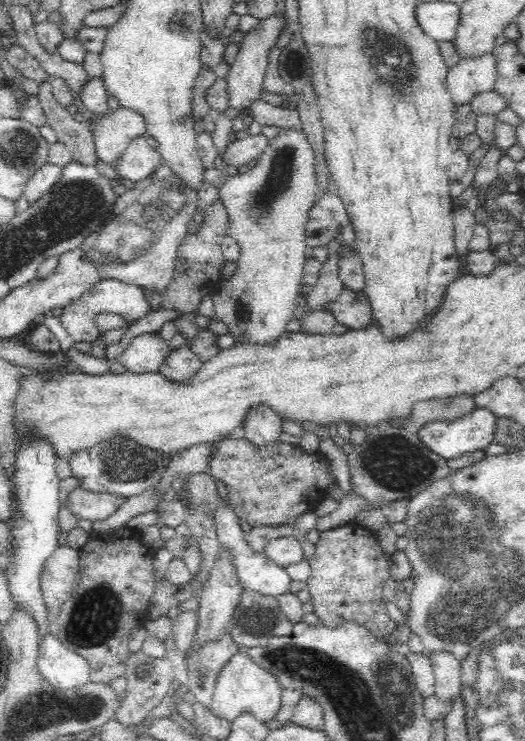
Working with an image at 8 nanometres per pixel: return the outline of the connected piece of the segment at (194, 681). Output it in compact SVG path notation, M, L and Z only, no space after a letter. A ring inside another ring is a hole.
M224 634L216 643L207 643L202 649L186 659L187 681L191 694L197 702L212 713L212 696L215 691L215 680L223 667L240 648L232 641L229 634Z

